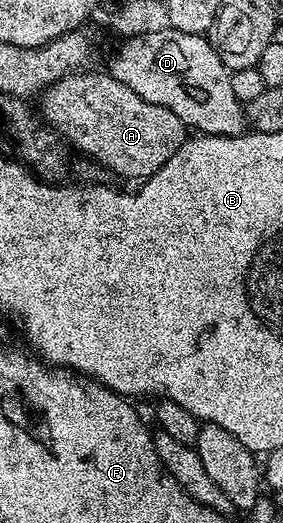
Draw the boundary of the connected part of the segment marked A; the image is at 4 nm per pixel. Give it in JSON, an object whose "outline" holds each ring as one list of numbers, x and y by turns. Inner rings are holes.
{"outline":[[91,71,72,72,52,88,46,88,37,100,43,119,68,145,76,144,85,155,127,180,142,182,157,174,189,139,187,125,173,110,145,102,141,94,133,94,129,86,117,82,106,71]]}

